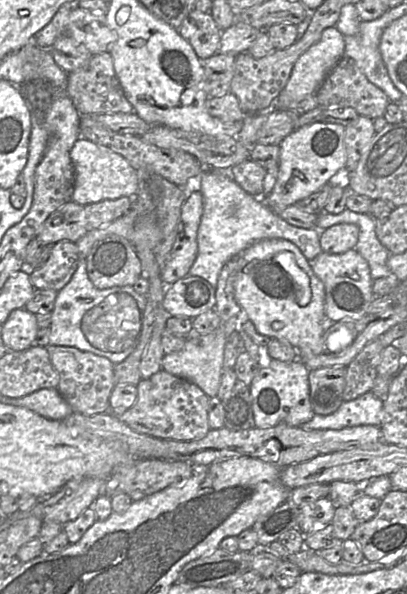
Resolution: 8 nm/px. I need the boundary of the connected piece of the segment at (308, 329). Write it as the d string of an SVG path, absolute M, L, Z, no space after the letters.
M263 239L247 247L239 257L234 293L244 317L252 321L256 330L291 344L301 355L301 362L327 350L322 343L325 287L314 274L309 260L292 242Z

